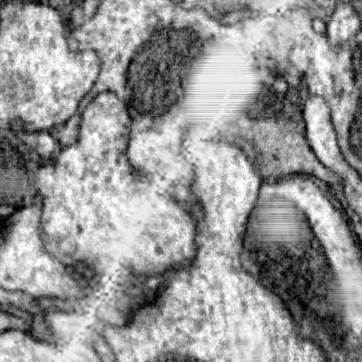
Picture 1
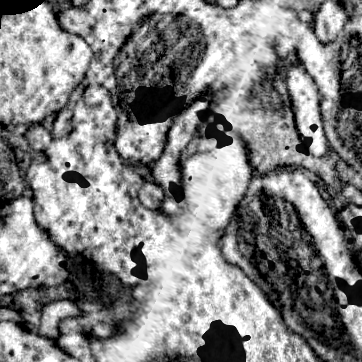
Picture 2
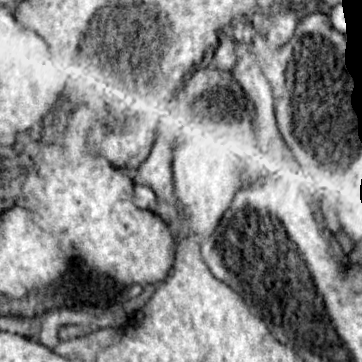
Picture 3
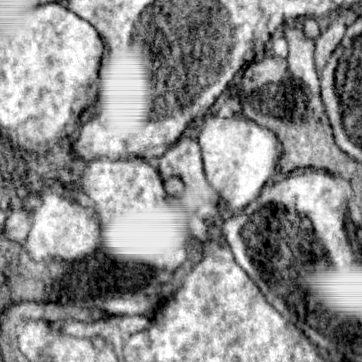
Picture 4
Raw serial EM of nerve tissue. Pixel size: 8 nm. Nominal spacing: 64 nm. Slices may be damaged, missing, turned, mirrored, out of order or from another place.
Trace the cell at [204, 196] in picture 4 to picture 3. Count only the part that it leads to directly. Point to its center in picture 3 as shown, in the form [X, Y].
[155, 172]

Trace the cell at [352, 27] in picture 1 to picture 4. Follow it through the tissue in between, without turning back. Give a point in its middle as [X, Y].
[326, 43]

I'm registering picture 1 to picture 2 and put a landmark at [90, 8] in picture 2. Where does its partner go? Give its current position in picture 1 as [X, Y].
[100, 16]

